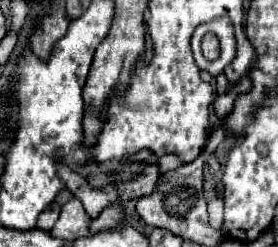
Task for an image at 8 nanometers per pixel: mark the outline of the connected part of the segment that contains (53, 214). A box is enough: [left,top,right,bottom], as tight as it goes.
[36,205,60,231]

